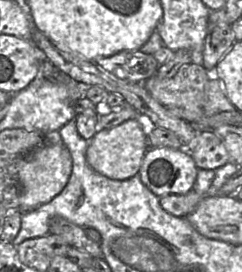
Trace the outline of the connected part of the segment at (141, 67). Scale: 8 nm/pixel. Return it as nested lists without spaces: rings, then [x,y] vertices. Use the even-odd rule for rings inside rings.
[[[121,51],[109,57],[96,59],[94,63],[108,73],[116,76],[118,67],[128,72],[128,80],[133,83],[144,83],[148,78],[155,75],[159,63],[151,54],[138,51]]]

